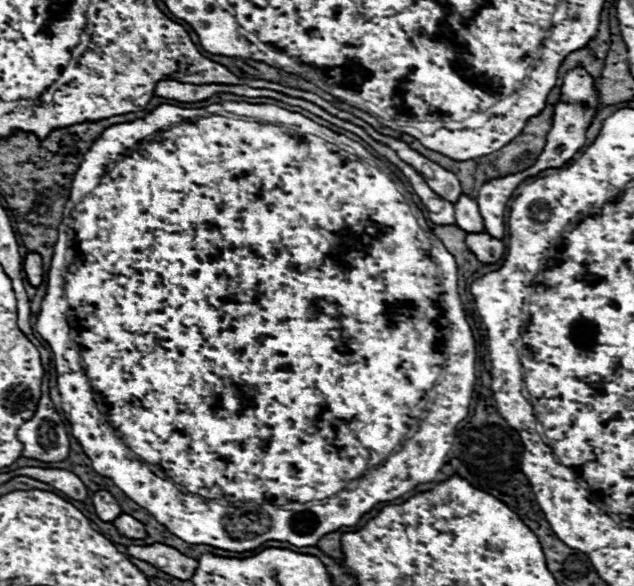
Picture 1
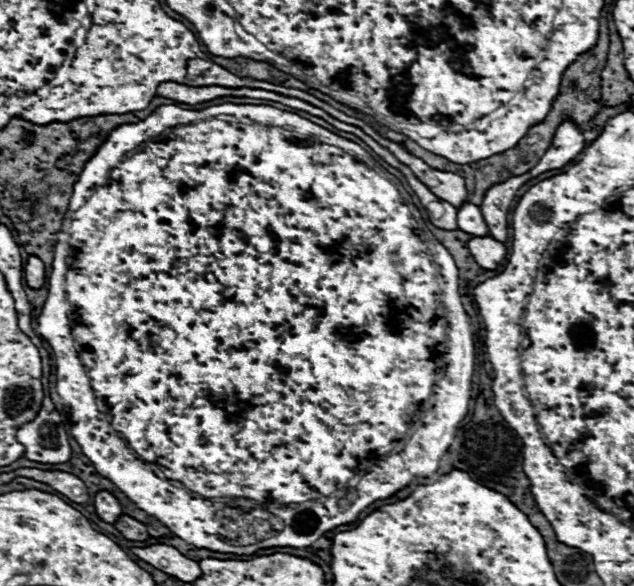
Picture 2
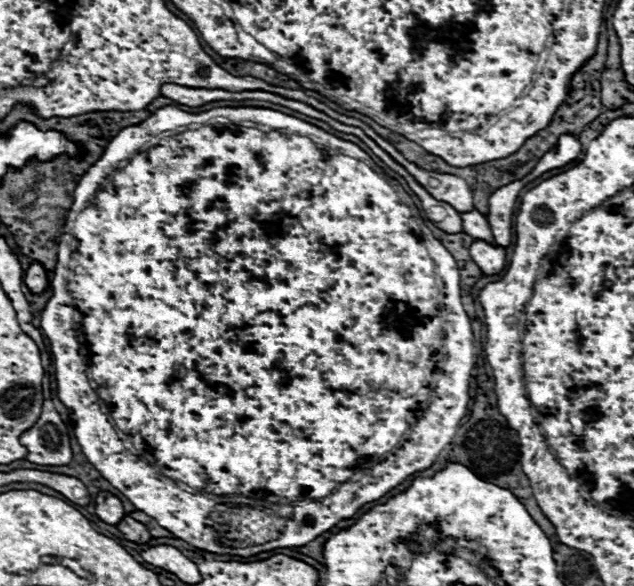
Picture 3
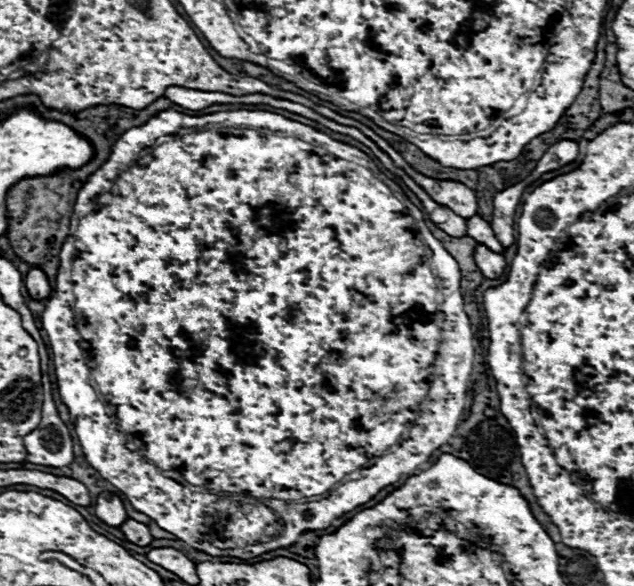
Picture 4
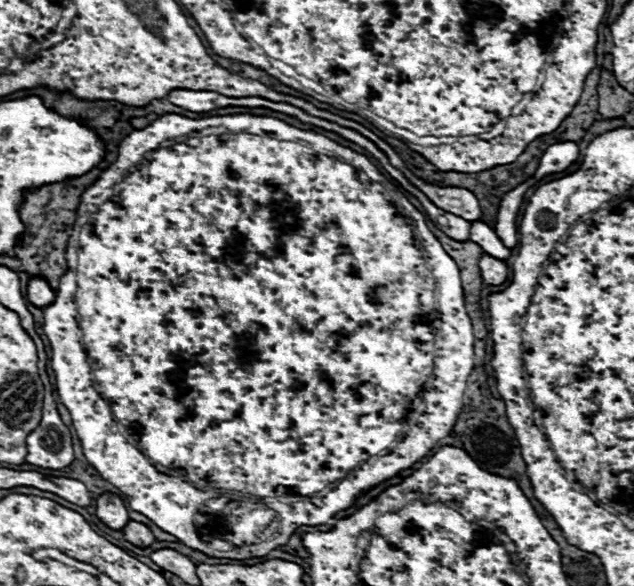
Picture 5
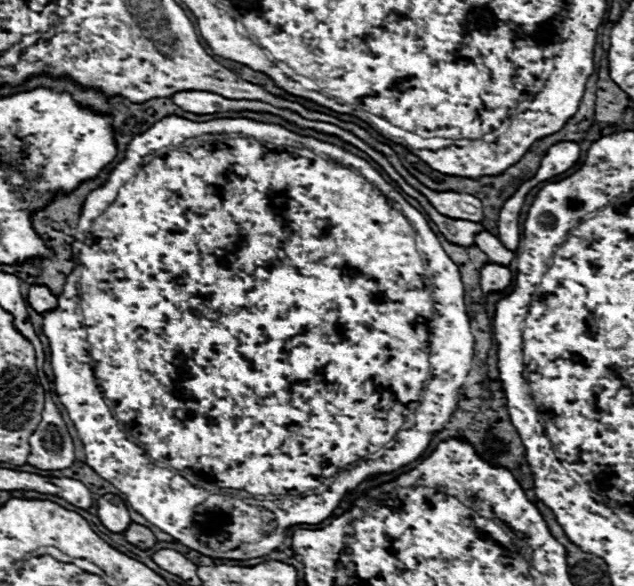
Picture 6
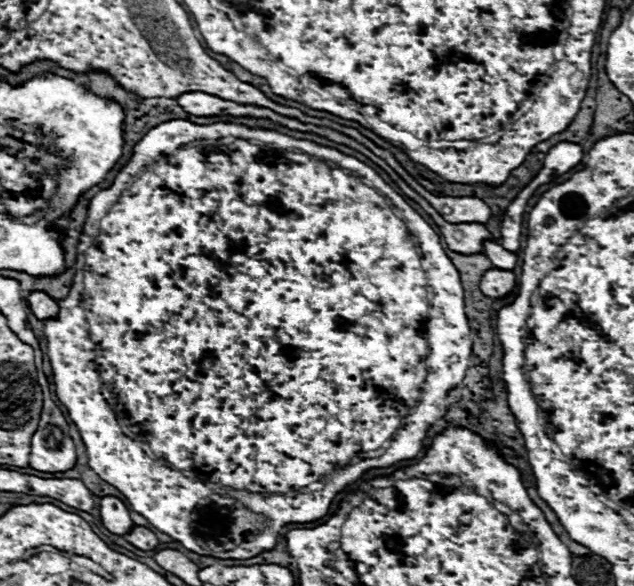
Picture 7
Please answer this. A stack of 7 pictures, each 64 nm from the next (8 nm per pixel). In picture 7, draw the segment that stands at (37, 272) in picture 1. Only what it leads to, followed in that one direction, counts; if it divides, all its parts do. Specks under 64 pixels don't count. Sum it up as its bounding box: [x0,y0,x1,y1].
[28,292,58,322]

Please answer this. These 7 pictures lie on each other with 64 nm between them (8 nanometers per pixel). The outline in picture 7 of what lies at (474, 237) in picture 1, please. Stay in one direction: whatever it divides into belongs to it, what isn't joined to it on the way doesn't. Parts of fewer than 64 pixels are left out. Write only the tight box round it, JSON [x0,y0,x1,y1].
[480,268,516,300]

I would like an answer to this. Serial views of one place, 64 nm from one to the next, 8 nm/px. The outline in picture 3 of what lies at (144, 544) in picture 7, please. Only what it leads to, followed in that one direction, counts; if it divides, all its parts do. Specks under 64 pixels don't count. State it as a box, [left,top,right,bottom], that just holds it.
[116,516,152,544]

